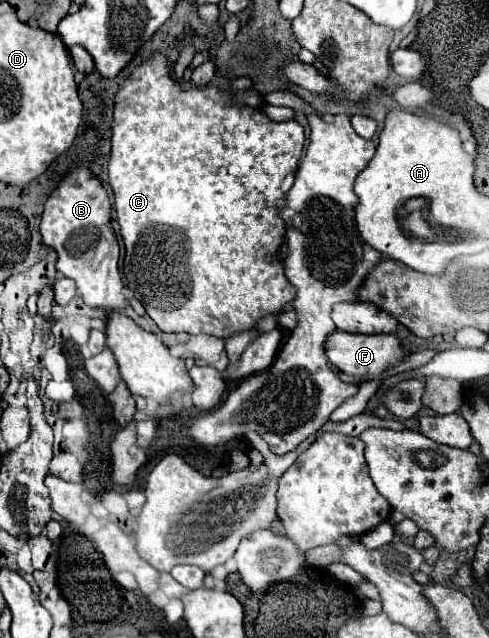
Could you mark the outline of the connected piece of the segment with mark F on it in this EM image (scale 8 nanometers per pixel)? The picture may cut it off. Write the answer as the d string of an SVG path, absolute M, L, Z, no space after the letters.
M334 331L326 339L326 357L334 367L338 367L338 371L352 377L364 377L368 381L378 377L388 367L400 363L406 357L406 349L402 347L396 335L354 335L354 333Z

